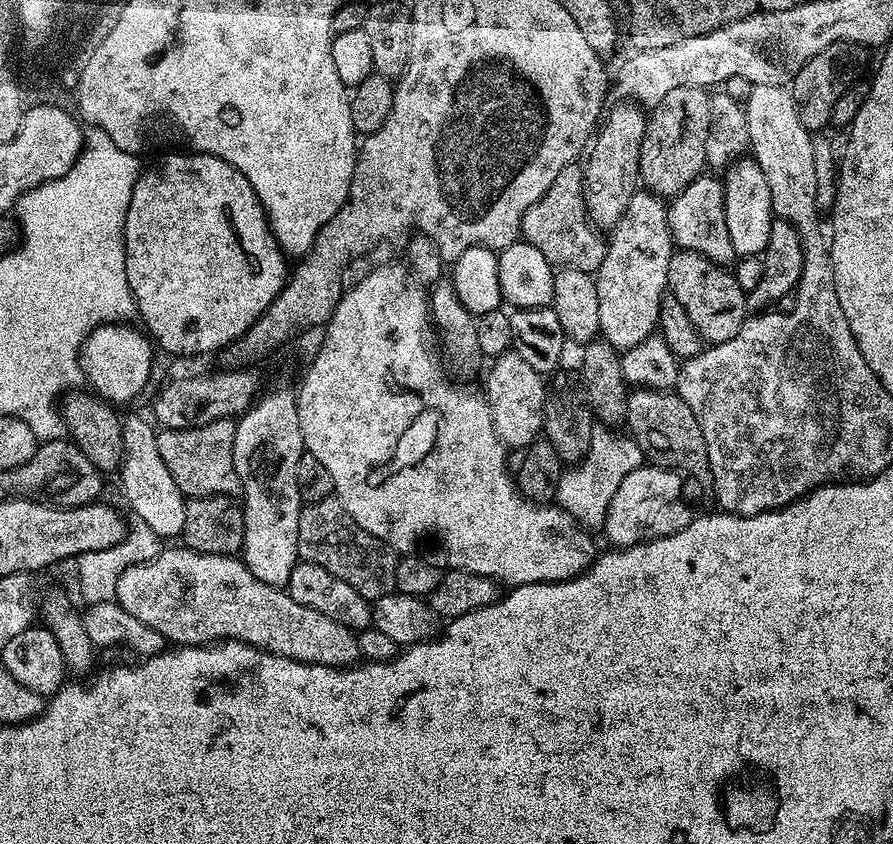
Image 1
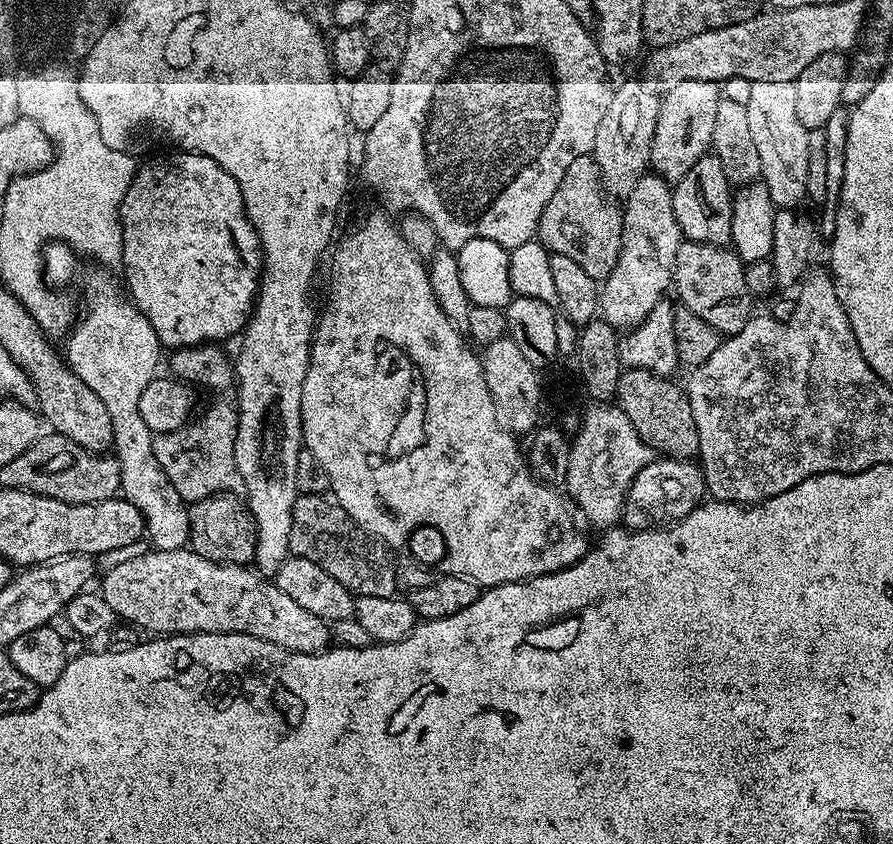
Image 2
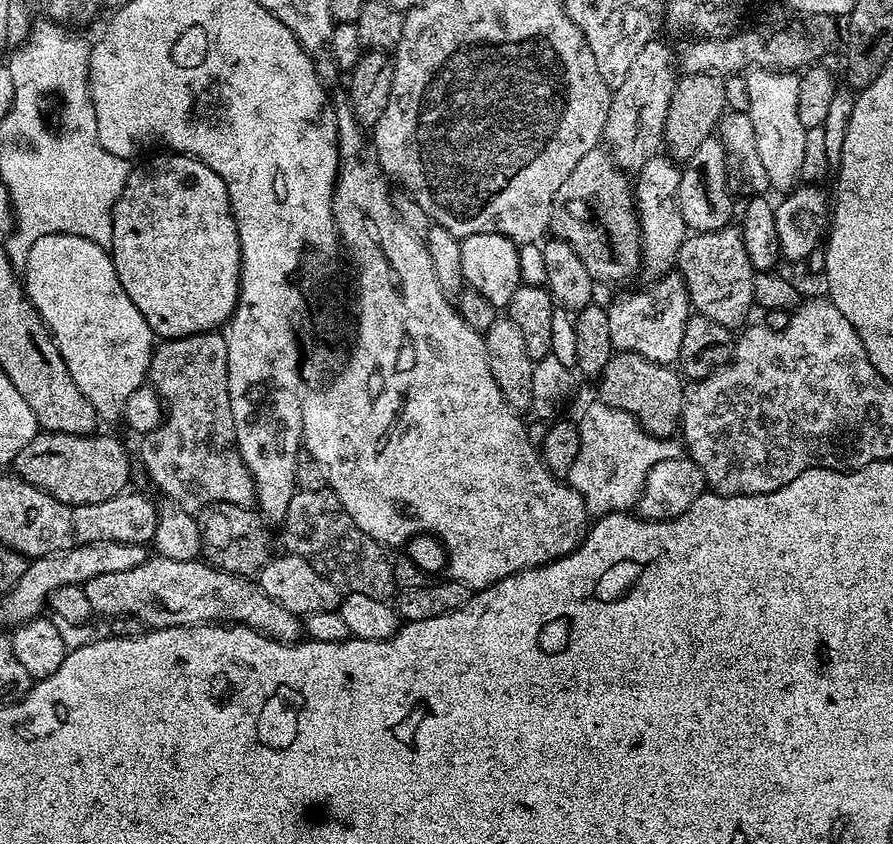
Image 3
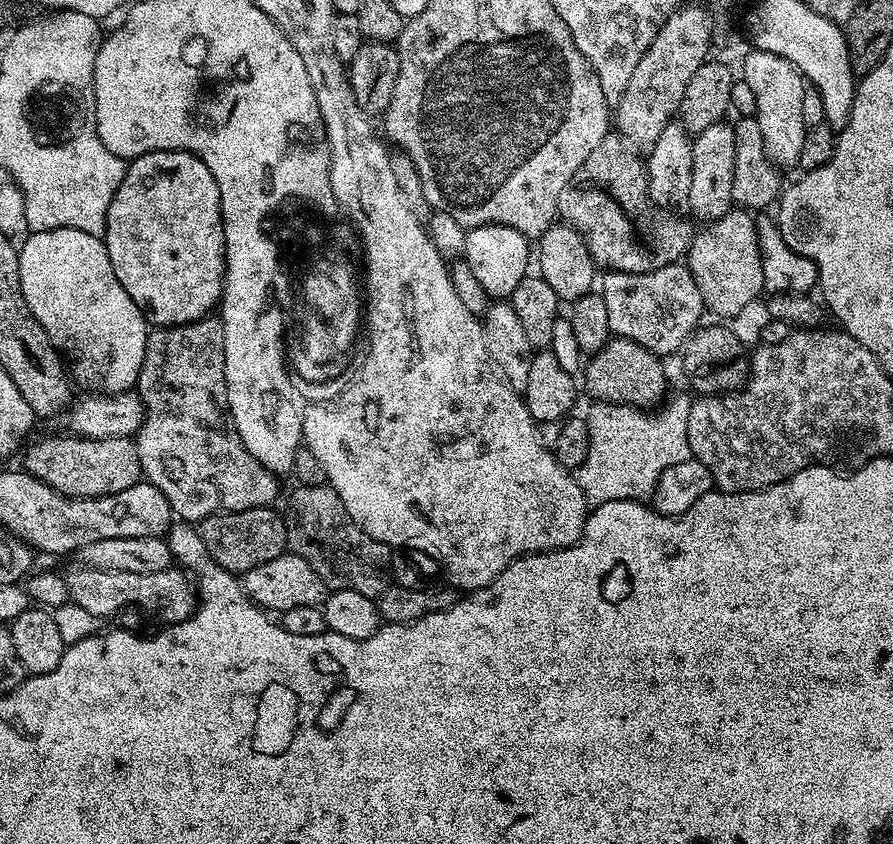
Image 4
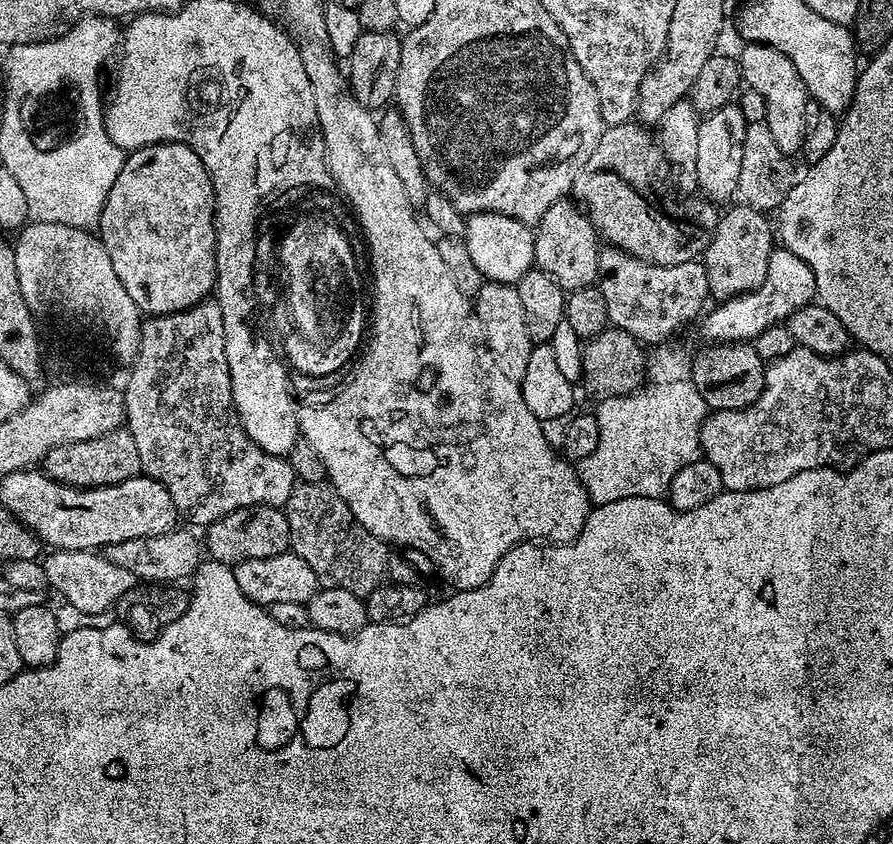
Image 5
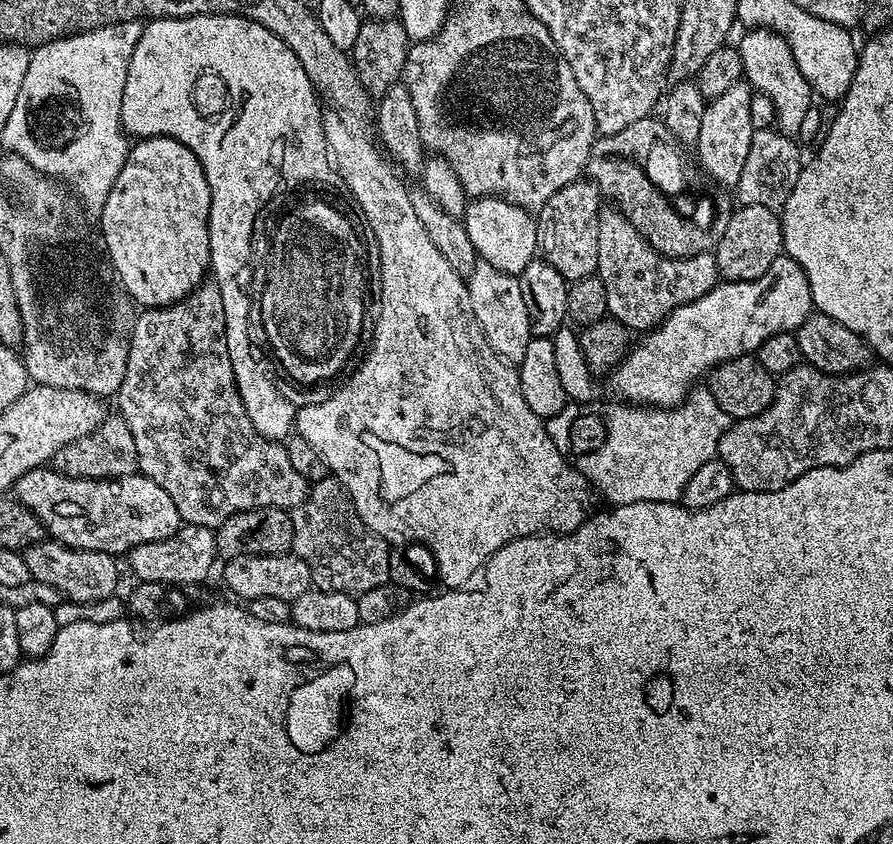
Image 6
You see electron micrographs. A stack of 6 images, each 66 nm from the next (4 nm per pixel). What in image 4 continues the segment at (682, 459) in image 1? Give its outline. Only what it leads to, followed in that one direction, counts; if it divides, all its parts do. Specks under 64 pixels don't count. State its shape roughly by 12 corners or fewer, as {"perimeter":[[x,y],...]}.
{"perimeter":[[617,336],[587,357],[582,388],[601,404],[665,399],[661,357]]}

